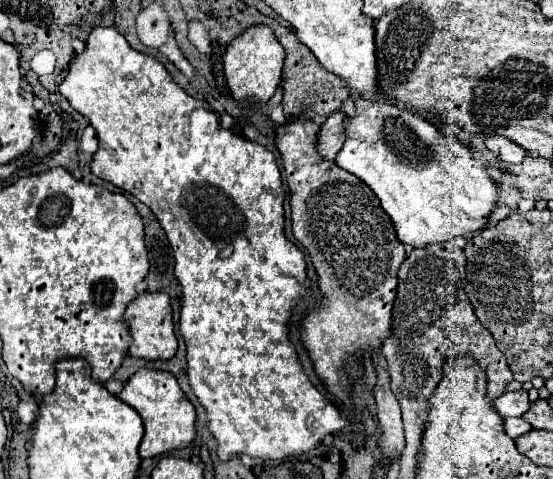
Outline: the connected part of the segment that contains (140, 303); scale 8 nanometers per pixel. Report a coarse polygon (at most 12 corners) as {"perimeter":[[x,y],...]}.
{"perimeter":[[136,296],[124,314],[128,356],[170,360],[176,354],[170,298]]}

